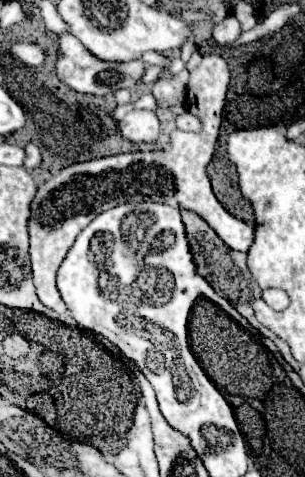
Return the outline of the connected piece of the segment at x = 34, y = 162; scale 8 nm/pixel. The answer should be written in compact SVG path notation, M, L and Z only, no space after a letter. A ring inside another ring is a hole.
M29 143L29 145L25 147L25 153L27 153L27 157L25 157L25 165L23 165L23 167L27 167L27 169L39 167L39 163L41 163L41 153L39 153L39 149L37 149L33 143Z

